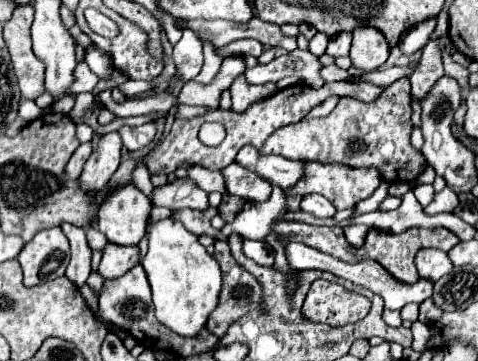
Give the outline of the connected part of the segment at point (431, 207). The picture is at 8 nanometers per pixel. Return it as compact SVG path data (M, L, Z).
M446 186L442 192L436 194L436 198L424 210L430 212L430 214L434 214L434 212L452 212L456 206L460 206L460 200L458 200L456 192Z

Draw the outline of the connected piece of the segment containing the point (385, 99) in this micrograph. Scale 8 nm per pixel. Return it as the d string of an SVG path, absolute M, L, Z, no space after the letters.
M400 78L384 88L384 92L374 102L362 102L350 96L340 98L338 106L324 118L310 118L300 120L296 124L288 124L278 128L268 142L262 146L260 154L280 154L290 160L320 160L320 162L342 162L346 166L366 166L376 168L380 176L386 182L408 182L414 184L414 180L426 170L428 162L420 150L416 150L410 142L412 122L410 122L410 82L408 78Z

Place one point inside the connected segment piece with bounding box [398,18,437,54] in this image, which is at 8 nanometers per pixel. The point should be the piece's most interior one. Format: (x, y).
(416, 38)

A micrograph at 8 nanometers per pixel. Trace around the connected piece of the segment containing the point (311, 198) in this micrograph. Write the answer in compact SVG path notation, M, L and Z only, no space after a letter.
M306 194L306 196L302 196L300 210L308 212L308 214L312 214L316 218L332 218L334 212L336 212L336 208L326 198L322 198L322 194Z

